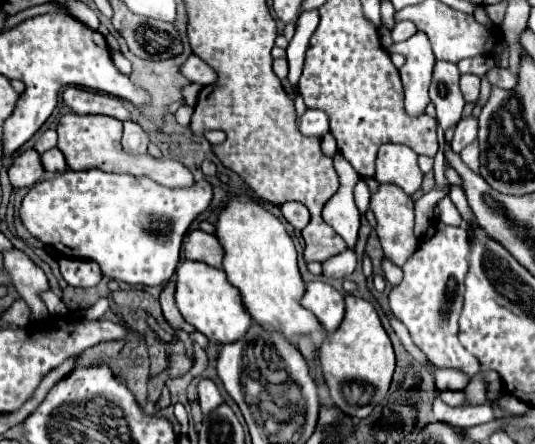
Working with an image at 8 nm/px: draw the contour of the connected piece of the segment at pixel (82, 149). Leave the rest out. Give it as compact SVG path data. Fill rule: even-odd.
M66 113L58 121L58 149L64 153L66 163L74 171L82 169L102 169L110 173L120 175L146 175L154 179L160 185L166 187L190 187L194 185L192 173L176 159L154 159L150 155L130 155L122 149L120 137L122 137L122 123L114 117L102 117L102 115L78 115L78 113Z

